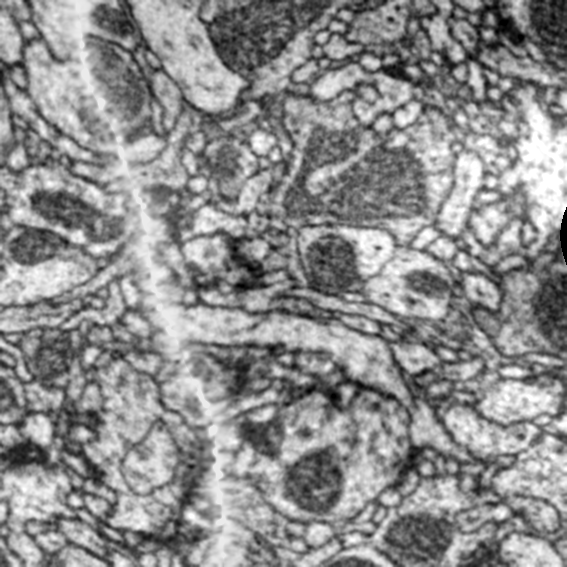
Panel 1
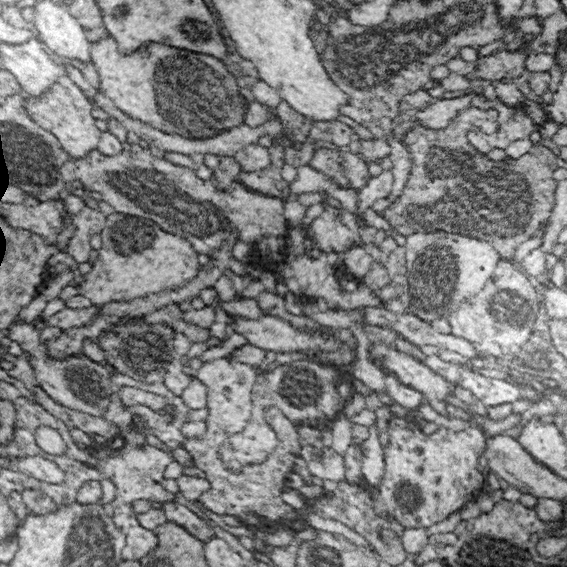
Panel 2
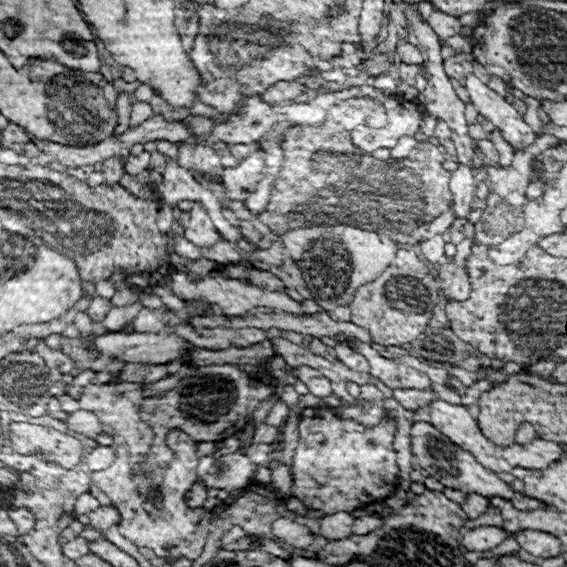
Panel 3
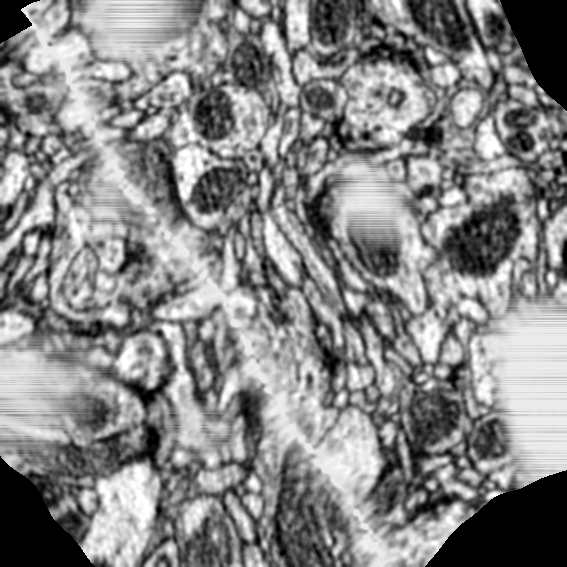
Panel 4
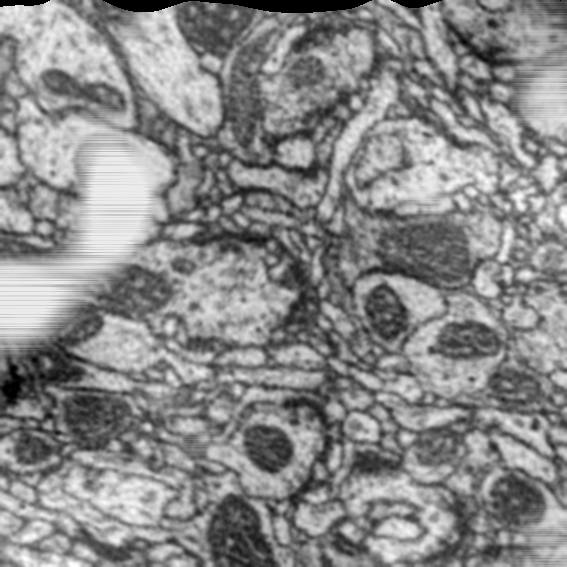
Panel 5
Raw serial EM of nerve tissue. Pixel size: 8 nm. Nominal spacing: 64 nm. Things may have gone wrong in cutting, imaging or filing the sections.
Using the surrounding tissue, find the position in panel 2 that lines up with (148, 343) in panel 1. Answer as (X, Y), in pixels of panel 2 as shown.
(248, 340)

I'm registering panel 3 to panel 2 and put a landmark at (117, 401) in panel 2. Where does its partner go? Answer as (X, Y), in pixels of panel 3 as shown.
(15, 440)

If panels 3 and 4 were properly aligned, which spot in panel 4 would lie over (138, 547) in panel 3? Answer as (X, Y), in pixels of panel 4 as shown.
(537, 229)

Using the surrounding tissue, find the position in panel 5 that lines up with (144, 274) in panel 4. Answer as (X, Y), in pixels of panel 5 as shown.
(364, 206)

